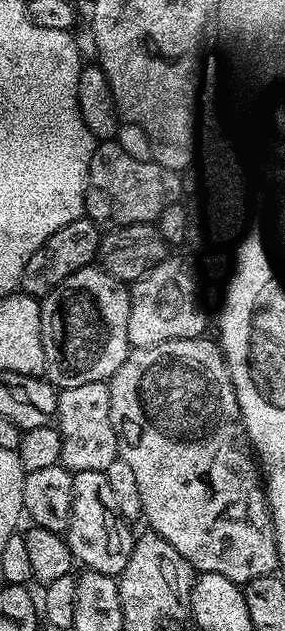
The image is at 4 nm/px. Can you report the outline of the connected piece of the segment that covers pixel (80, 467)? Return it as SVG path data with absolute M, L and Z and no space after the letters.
M107 382L80 384L77 388L59 390L54 421L61 436L61 465L75 474L102 470L119 458L117 436L113 432L113 420L109 420L109 392Z

